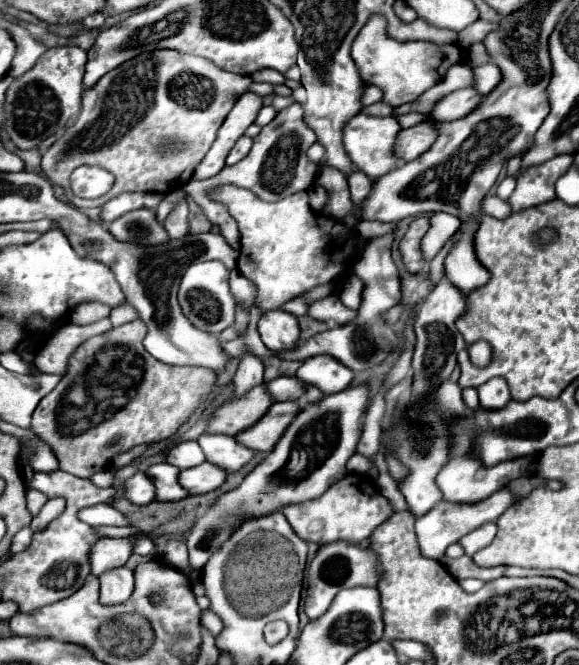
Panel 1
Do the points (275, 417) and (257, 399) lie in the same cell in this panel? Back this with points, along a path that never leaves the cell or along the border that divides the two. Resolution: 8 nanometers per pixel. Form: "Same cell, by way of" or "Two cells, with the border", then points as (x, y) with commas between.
Two cells, with the border (237, 437), (238, 434), (245, 433), (246, 430), (257, 425), (275, 401)

